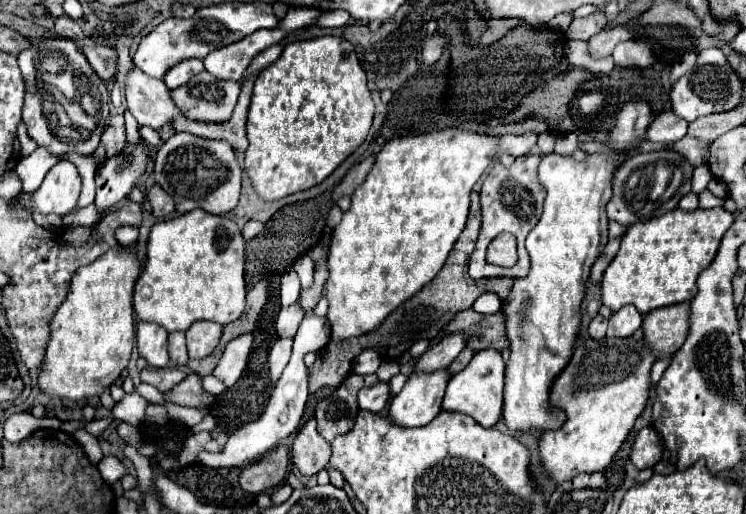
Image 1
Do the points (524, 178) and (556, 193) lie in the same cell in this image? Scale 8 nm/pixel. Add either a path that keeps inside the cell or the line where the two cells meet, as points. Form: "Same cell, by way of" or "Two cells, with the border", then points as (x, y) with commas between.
Two cells, with the border (530, 268), (530, 256), (526, 249), (526, 237), (541, 219), (546, 196), (546, 192), (538, 177), (538, 165), (540, 164), (542, 154)

